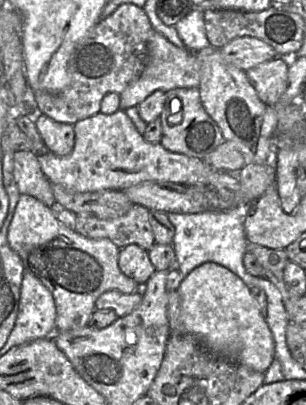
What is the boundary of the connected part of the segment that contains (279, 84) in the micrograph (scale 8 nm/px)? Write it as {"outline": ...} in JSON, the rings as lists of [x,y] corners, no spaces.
{"outline":[[[277,56],[245,72],[259,99],[267,105],[277,105],[287,88],[288,62]]]}

